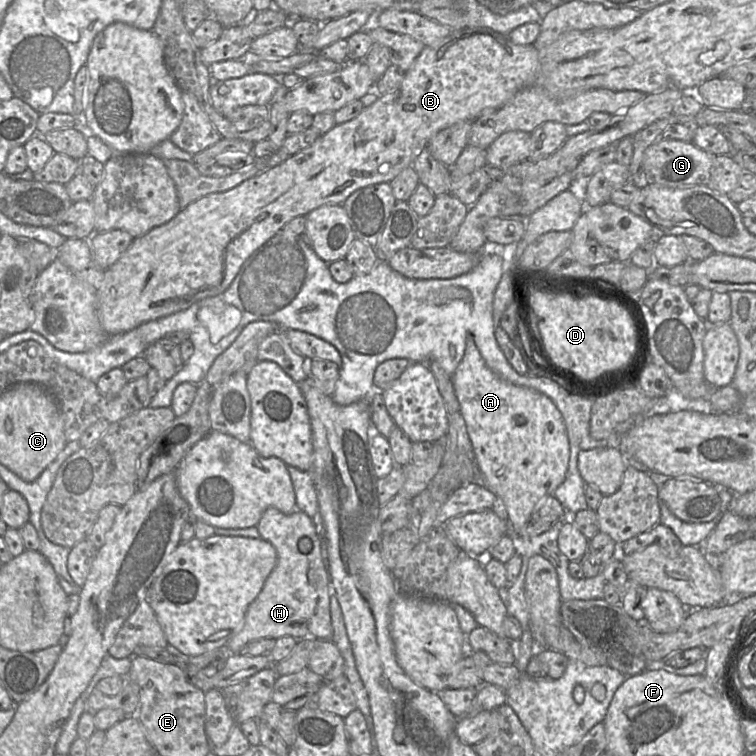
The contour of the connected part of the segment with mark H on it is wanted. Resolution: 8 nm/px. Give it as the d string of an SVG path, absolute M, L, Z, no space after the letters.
M271 507L264 511L256 528L261 538L275 547L277 564L258 596L248 606L237 634L226 644L230 654L238 654L246 644L260 638L278 639L292 636L296 639L311 637L332 641L333 627L330 613L332 589L324 562L322 540L313 517L300 510L287 515Z

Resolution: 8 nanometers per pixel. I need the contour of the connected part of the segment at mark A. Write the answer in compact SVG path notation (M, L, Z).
M468 335L464 357L451 380L473 446L479 480L495 493L499 505L508 515L512 534L519 535L518 531L523 531L531 520L535 505L542 498L553 496L565 480L570 446L563 416L546 395L528 387L514 385L493 372L483 360L471 335Z

